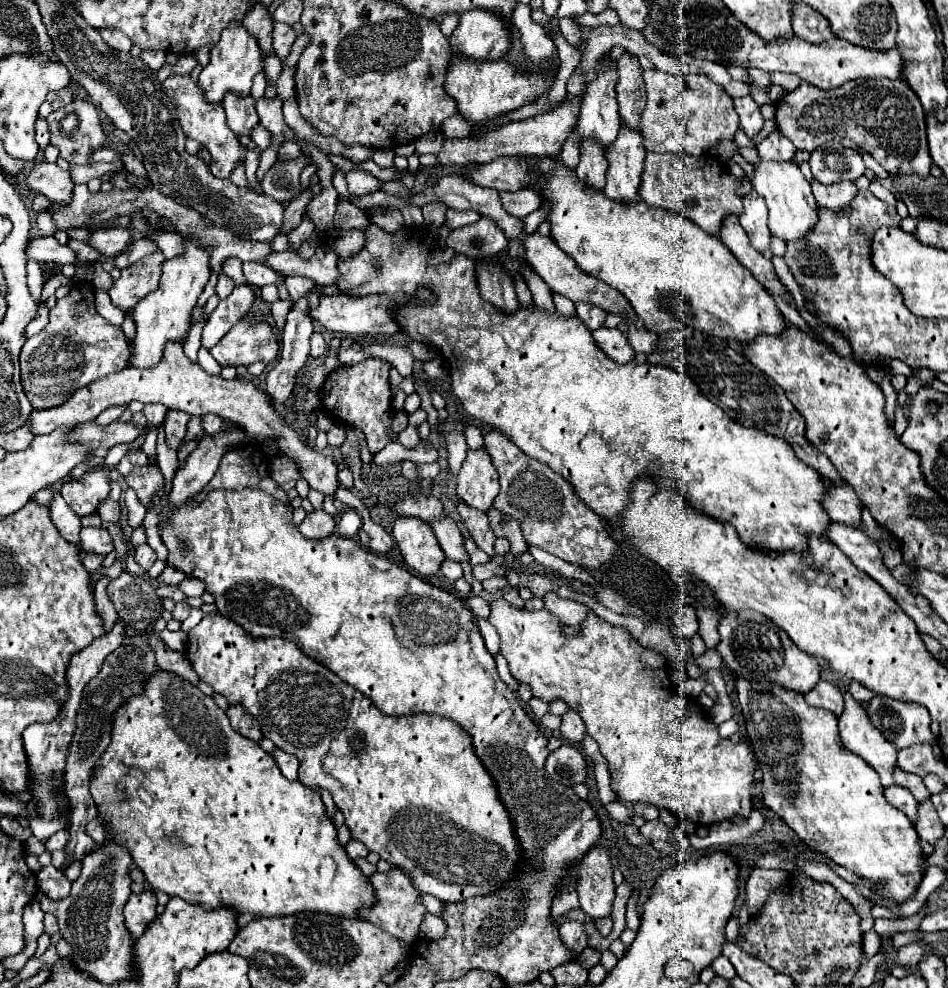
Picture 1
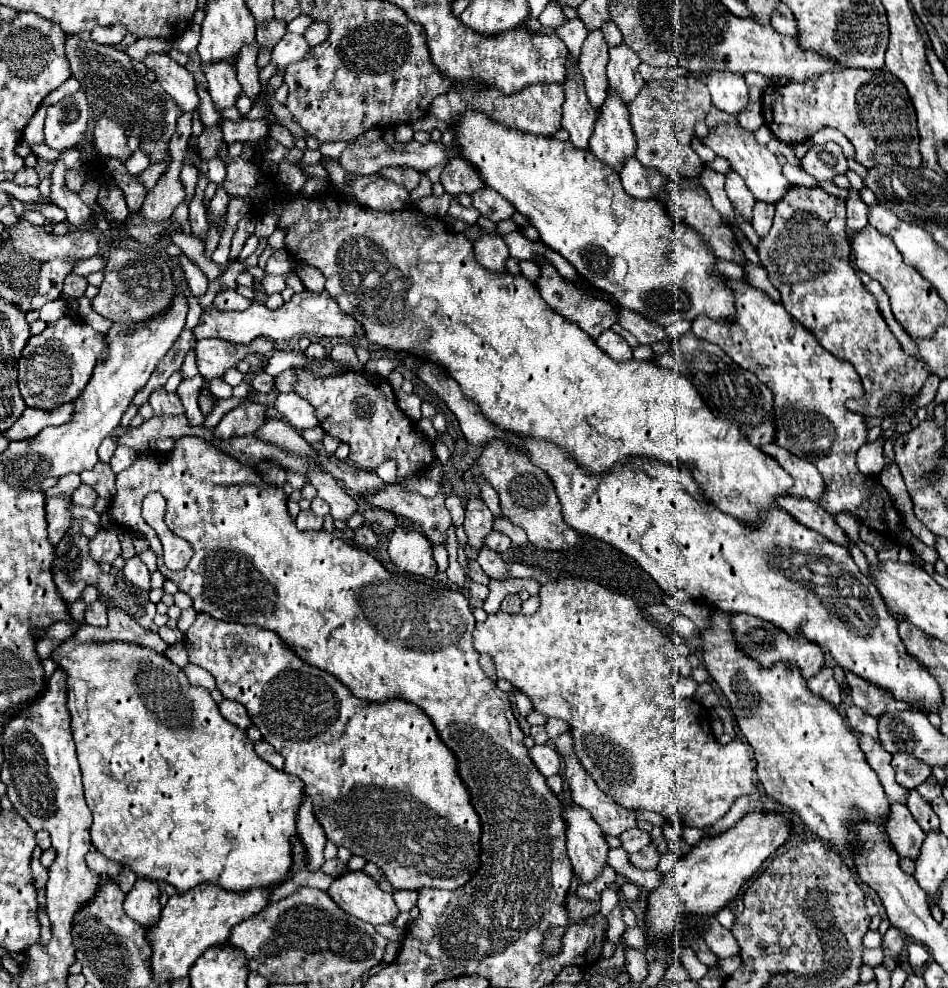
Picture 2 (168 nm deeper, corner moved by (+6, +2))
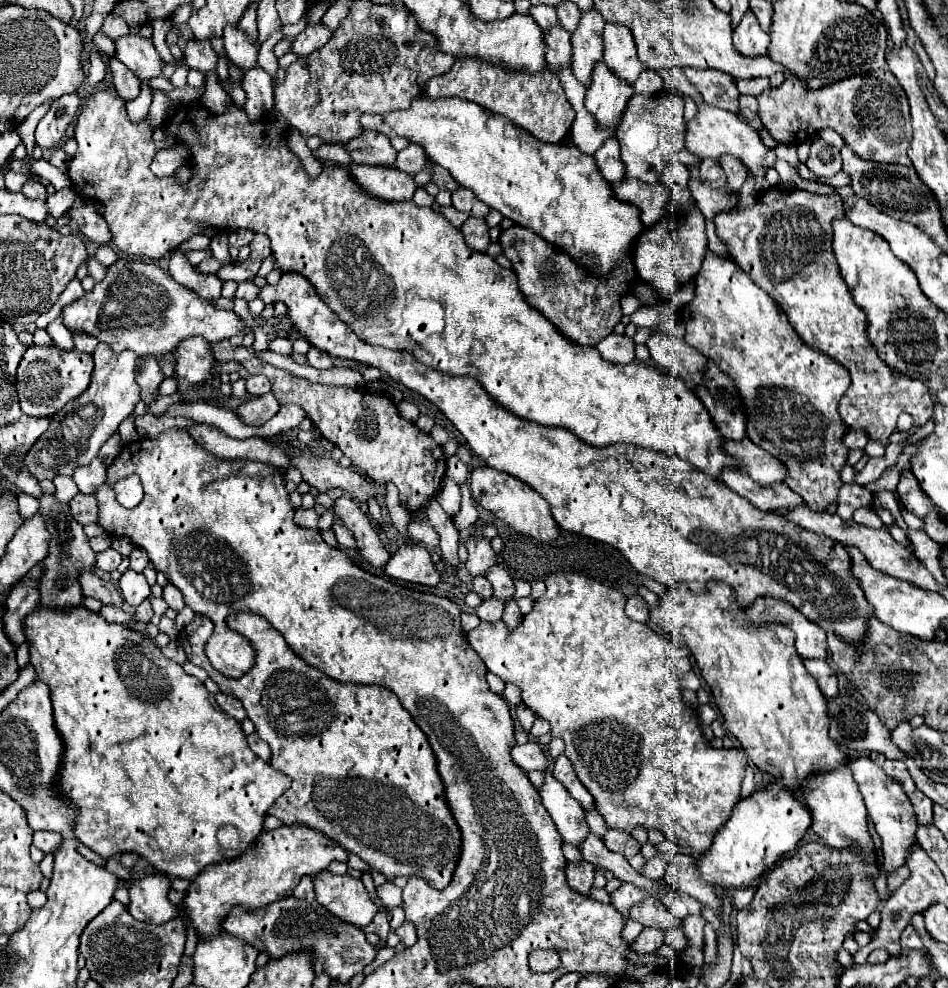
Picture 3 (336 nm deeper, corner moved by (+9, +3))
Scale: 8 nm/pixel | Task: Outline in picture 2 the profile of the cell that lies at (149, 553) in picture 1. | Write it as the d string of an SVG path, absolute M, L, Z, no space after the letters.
M132 557L130 561L126 561L126 565L122 569L122 575L140 593L148 593L150 591L150 571L146 569L146 565L138 557Z

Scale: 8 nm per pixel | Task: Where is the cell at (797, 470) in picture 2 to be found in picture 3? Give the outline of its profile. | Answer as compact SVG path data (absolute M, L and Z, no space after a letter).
M749 438L743 440L727 440L725 444L729 454L735 454L741 462L741 468L761 486L771 486L785 480L787 466L779 462L775 456L771 456L767 450L761 450L761 446L753 444Z

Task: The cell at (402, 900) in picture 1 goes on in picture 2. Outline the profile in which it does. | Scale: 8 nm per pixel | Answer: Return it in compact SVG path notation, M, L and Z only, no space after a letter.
M364 871L344 873L328 887L328 895L348 915L368 921L374 927L392 923L398 917L392 893L384 893Z

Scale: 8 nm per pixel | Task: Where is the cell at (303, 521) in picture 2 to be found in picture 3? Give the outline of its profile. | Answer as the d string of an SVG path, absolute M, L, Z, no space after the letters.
M299 508L295 512L295 524L297 526L303 526L303 528L313 528L313 530L319 530L317 528L317 522L319 522L319 510L317 508Z

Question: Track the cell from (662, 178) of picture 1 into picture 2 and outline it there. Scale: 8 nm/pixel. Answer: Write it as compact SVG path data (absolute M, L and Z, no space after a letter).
M634 157L624 159L620 179L626 193L630 193L636 199L660 199L660 193L670 181L666 175L660 175L658 171L642 167Z

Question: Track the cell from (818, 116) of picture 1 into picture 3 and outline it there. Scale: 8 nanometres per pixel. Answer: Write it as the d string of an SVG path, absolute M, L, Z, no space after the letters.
M885 68L879 72L867 72L867 74L857 74L849 76L845 80L837 80L833 84L821 86L819 90L811 90L803 78L795 74L787 74L785 82L777 88L767 88L757 96L759 102L759 118L765 126L765 130L783 144L801 144L809 138L813 138L821 128L833 128L845 144L863 160L873 160L873 162L885 162L885 164L905 164L911 166L907 148L911 142L911 114L909 114L909 104L905 90L897 82L897 78Z

